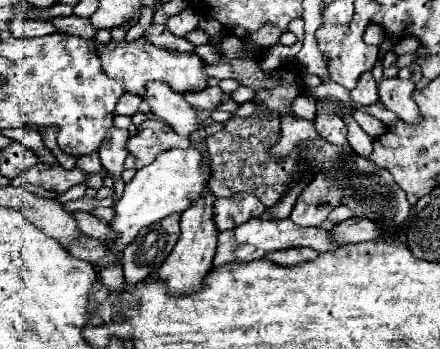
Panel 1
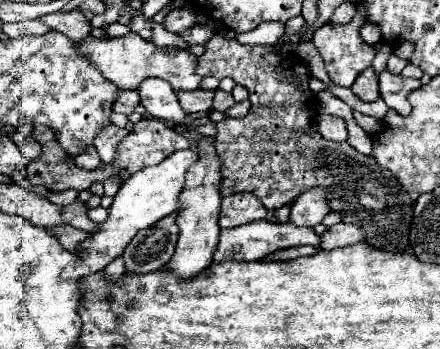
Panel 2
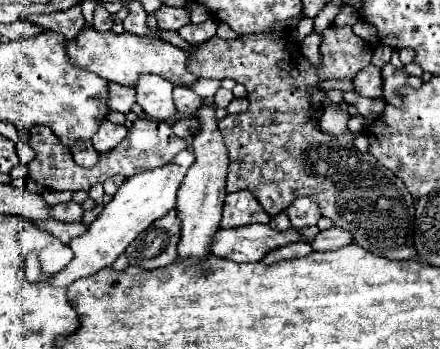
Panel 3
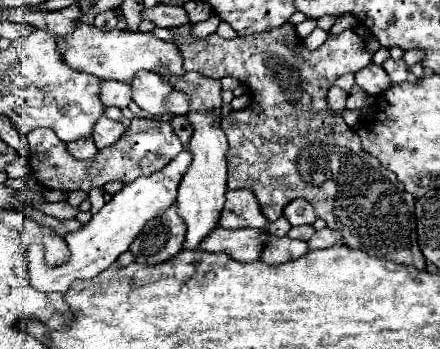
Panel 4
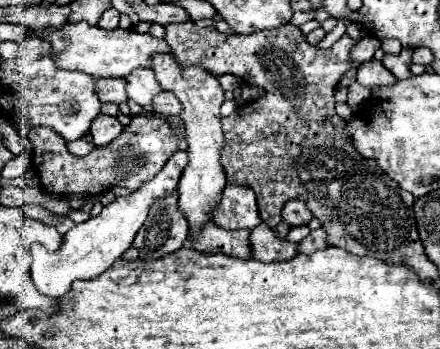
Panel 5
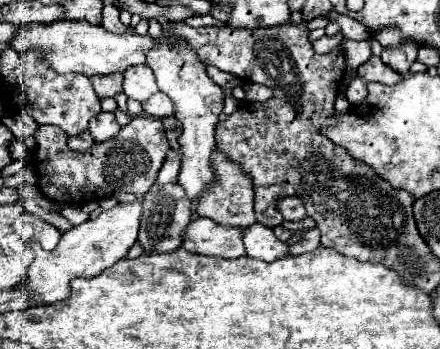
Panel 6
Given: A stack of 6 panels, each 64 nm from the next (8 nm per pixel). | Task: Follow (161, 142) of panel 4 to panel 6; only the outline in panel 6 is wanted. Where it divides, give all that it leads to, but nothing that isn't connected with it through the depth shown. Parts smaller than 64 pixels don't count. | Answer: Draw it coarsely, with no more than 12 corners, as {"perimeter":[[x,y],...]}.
{"perimeter":[[132,118],[116,138],[72,152],[40,126],[38,188],[82,206],[146,194],[170,150],[162,120]]}

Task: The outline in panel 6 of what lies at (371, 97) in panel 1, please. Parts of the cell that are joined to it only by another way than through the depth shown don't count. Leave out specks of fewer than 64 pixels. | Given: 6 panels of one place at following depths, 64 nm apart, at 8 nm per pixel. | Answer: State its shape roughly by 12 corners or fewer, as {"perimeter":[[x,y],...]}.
{"perimeter":[[378,56],[364,62],[360,72],[366,82],[398,84],[396,70]]}

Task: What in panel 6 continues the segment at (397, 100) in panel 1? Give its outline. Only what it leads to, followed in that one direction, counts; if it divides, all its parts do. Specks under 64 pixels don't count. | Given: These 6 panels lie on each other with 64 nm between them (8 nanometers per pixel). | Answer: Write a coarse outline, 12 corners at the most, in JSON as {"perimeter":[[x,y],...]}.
{"perimeter":[[402,40],[382,50],[382,60],[402,76],[418,56],[420,44]]}

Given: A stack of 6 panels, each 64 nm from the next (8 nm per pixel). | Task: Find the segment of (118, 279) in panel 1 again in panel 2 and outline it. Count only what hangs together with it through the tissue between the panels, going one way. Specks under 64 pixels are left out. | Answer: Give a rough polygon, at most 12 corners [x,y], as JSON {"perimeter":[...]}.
{"perimeter":[[116,258],[104,268],[112,280],[126,272],[124,260]]}

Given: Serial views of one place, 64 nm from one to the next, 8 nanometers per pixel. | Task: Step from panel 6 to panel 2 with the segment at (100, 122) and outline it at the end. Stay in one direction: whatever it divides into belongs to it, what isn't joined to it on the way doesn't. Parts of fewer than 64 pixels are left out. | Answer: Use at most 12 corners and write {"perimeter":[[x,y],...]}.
{"perimeter":[[108,126],[94,146],[102,162],[114,162],[120,140],[128,128]]}

